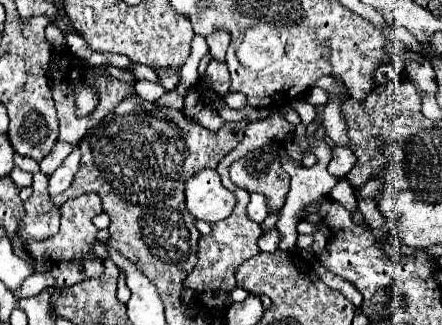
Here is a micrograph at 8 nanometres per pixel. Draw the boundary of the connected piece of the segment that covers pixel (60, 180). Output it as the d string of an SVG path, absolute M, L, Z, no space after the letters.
M75 147L75 151L71 151L67 155L67 159L57 167L57 171L51 175L51 183L49 183L49 193L55 197L59 193L63 193L71 183L75 173L79 171L79 161L81 161L81 151L79 147Z

